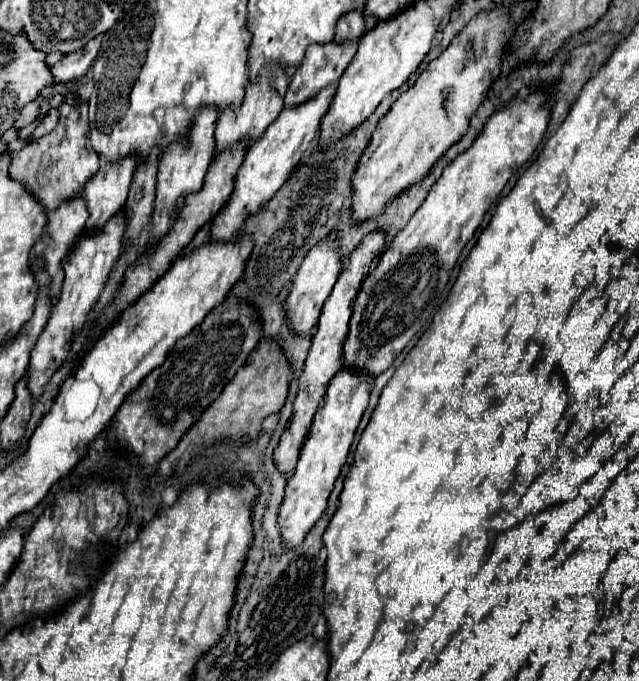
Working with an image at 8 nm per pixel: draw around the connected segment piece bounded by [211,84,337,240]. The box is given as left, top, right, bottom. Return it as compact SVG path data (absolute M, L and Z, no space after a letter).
M329 84L325 90L315 94L311 98L311 102L303 102L301 106L281 110L277 120L271 122L271 126L263 132L263 136L247 152L247 158L237 174L231 200L213 218L211 240L231 240L235 234L239 234L247 214L253 214L263 202L267 202L267 198L271 198L283 186L283 182L287 182L287 178L293 174L295 166L309 152L311 142L315 142L319 138L321 118L327 114L335 92L337 92L337 84Z

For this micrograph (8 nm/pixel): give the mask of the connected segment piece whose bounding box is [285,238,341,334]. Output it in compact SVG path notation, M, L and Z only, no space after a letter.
M325 238L309 250L307 258L299 266L299 272L293 280L289 298L285 302L285 312L287 312L295 332L309 334L317 326L321 308L323 308L325 300L329 298L339 272L341 272L341 260L339 260L339 240L337 238Z

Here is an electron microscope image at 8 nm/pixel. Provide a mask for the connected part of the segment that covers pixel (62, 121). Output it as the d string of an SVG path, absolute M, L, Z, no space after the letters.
M65 100L57 110L59 110L57 126L37 142L11 152L11 168L9 168L11 180L23 184L27 192L31 192L35 200L41 202L45 208L59 206L59 202L81 194L81 188L85 186L87 178L91 178L91 174L99 170L99 156L95 154L89 142L87 102L83 100L71 104Z

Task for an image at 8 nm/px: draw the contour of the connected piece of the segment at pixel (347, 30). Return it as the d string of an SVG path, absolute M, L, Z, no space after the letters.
M353 10L353 12L343 14L343 18L339 18L337 28L335 28L335 38L353 40L361 32L363 32L363 14L359 10Z

